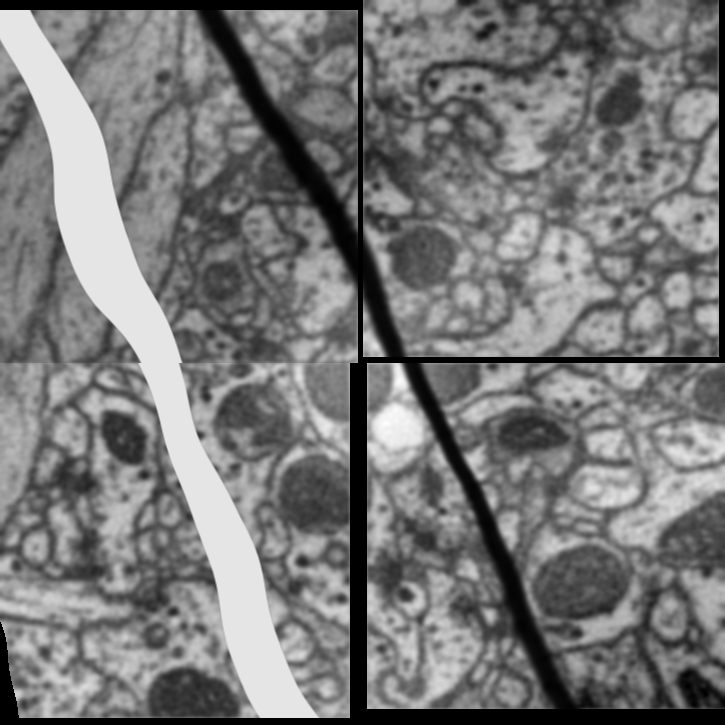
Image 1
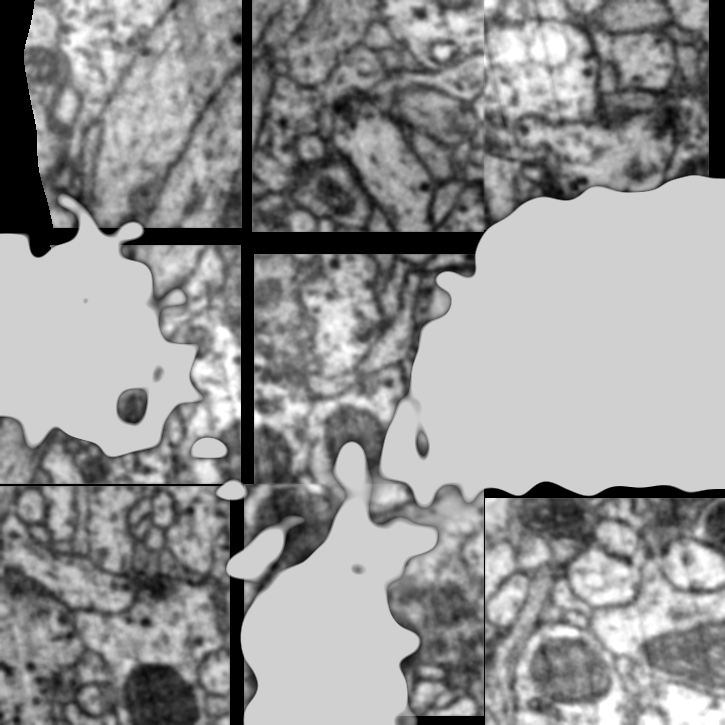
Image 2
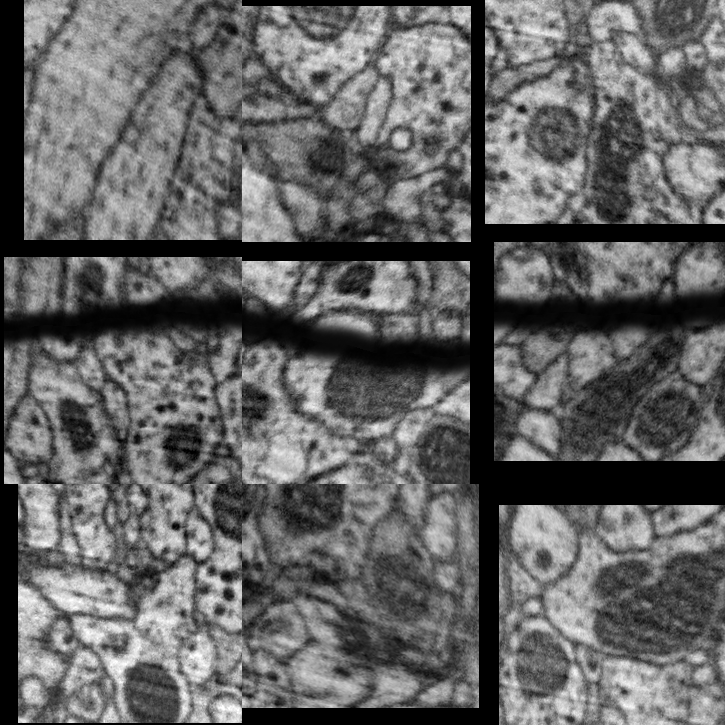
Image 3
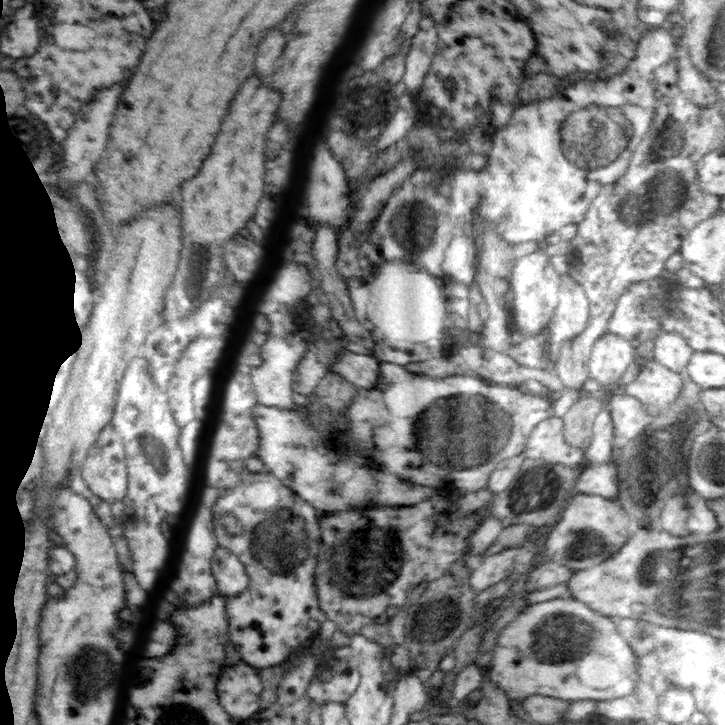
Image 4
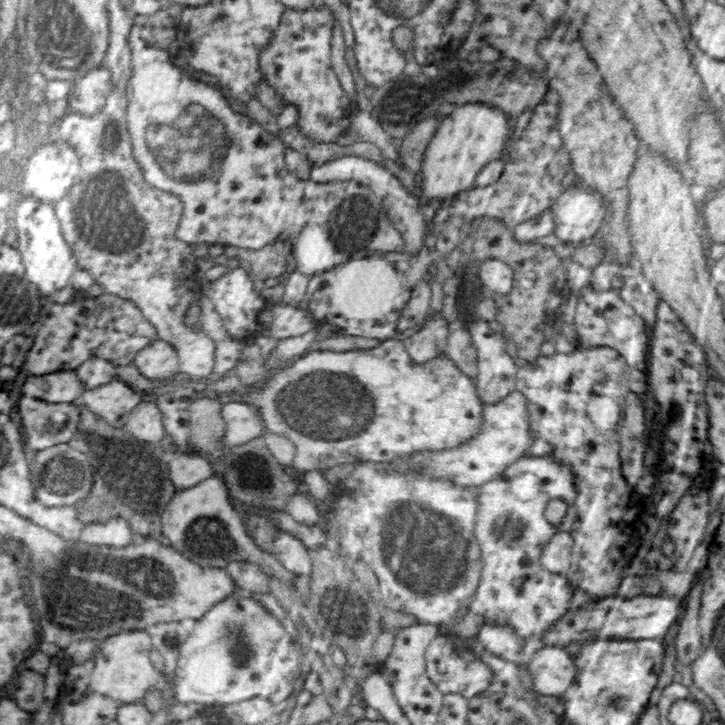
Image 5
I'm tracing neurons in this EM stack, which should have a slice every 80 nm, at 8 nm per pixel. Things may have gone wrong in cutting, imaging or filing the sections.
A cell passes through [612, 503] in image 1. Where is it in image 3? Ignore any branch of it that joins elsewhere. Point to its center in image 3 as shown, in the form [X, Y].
[541, 541]

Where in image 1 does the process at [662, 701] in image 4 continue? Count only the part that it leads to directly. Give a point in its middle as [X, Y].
[669, 617]

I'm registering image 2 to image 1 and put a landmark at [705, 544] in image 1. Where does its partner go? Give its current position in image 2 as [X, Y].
[692, 665]

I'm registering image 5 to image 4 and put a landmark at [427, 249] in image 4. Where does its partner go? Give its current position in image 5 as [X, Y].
[340, 242]

